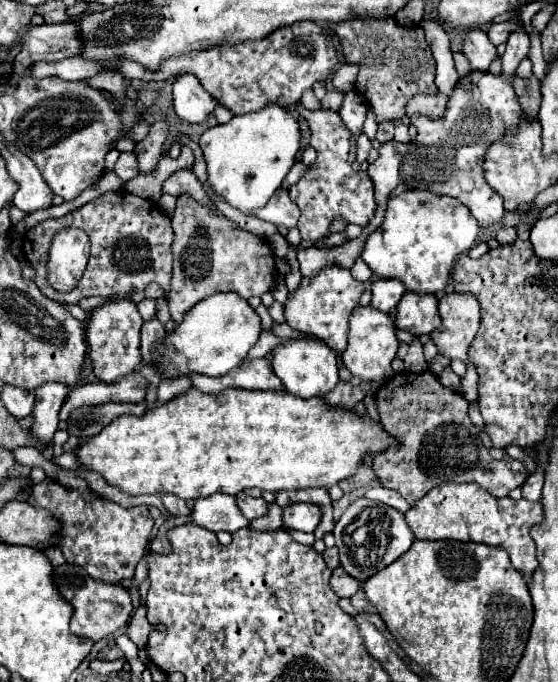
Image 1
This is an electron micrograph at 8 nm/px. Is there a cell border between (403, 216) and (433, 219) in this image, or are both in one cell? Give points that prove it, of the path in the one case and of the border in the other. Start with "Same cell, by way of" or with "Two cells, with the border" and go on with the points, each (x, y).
Same cell, by way of (418, 218)

